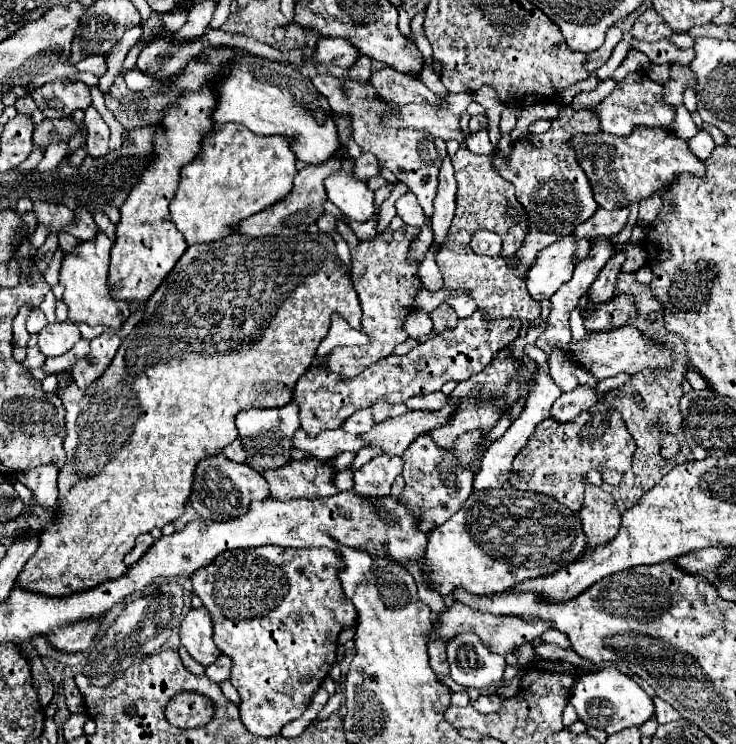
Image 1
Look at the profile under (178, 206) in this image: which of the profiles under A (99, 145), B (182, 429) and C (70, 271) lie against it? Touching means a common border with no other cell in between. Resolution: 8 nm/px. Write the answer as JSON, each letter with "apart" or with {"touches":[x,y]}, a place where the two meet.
{"A":"apart","B":{"touches":[213,241]},"C":"apart"}

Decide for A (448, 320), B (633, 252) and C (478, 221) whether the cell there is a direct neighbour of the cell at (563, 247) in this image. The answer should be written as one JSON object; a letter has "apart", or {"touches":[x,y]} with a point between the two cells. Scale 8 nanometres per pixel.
{"A":"apart","B":"apart","C":{"touches":[527,289]}}

